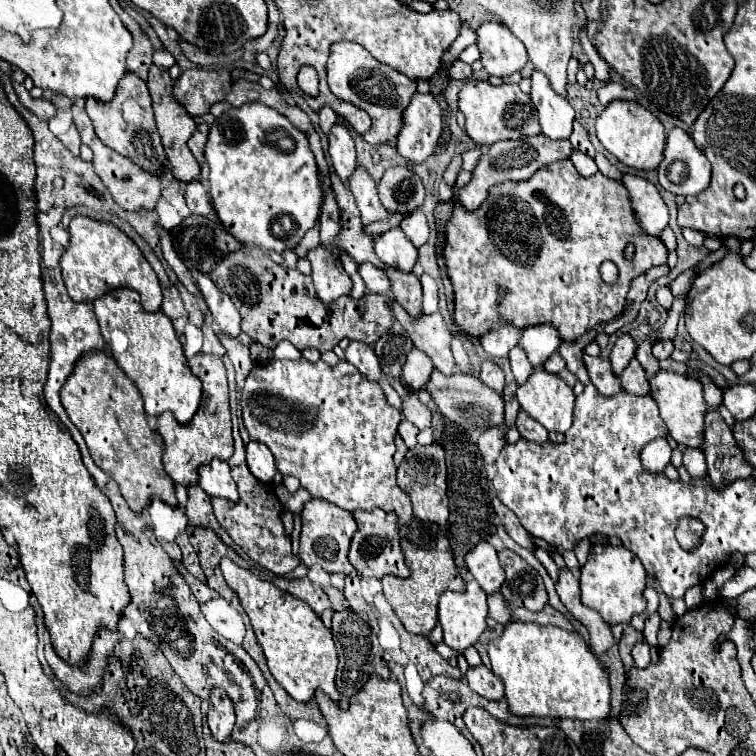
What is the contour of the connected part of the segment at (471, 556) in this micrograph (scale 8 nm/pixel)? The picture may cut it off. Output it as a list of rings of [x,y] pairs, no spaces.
[[[480,542],[466,554],[466,566],[486,594],[498,592],[504,582],[504,568],[498,562],[496,550],[488,542]]]

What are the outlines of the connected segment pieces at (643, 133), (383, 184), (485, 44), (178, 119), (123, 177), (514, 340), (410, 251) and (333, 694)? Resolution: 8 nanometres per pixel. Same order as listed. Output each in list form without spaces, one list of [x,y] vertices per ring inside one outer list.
[[[614,100],[608,104],[602,114],[596,118],[596,136],[600,144],[614,154],[622,164],[636,170],[654,170],[662,162],[664,146],[666,146],[666,130],[662,122],[646,108],[636,102]]]
[[[408,166],[388,168],[378,184],[380,202],[392,212],[414,212],[424,202],[424,186],[420,176]]]
[[[484,22],[478,30],[478,48],[480,62],[490,76],[510,76],[516,70],[522,70],[526,64],[526,48],[524,44],[498,22]]]
[[[152,64],[146,82],[148,82],[148,88],[150,88],[155,122],[158,132],[162,136],[162,146],[164,146],[164,152],[168,156],[168,162],[170,162],[170,168],[172,168],[172,176],[176,180],[180,180],[180,182],[200,180],[200,166],[198,166],[196,158],[192,156],[192,152],[186,146],[186,142],[192,136],[196,124],[194,124],[192,116],[174,100],[174,96],[172,96],[172,78],[170,78],[168,70],[162,70],[162,68]]]
[[[74,104],[72,106],[72,114],[74,114],[74,124],[80,132],[80,138],[84,144],[88,144],[94,152],[94,158],[92,158],[92,164],[94,164],[94,170],[96,174],[100,176],[100,180],[104,182],[104,186],[110,190],[110,194],[114,196],[114,200],[124,208],[124,210],[154,210],[156,206],[156,200],[160,196],[160,176],[158,174],[148,174],[144,172],[144,168],[138,168],[132,160],[128,160],[126,156],[120,156],[118,152],[114,152],[112,148],[104,146],[100,142],[100,138],[96,136],[94,132],[94,126],[86,114],[86,110],[80,106],[80,104]]]
[[[502,324],[500,328],[486,332],[484,336],[480,336],[480,344],[484,348],[484,352],[488,352],[490,356],[498,358],[498,356],[508,356],[508,352],[518,344],[520,340],[520,328],[512,328],[512,324]]]
[[[392,228],[376,236],[374,250],[386,266],[398,266],[404,272],[412,272],[412,266],[418,258],[414,244],[408,240],[408,236],[400,228]]]
[[[230,558],[220,560],[220,570],[224,574],[226,584],[238,594],[252,628],[256,632],[258,642],[268,660],[268,668],[272,676],[278,680],[282,688],[296,700],[308,702],[316,688],[322,688],[334,702],[340,700],[336,690],[336,666],[338,666],[338,652],[332,640],[330,630],[322,624],[320,616],[300,598],[282,592],[270,582],[260,580],[250,570],[240,568]]]

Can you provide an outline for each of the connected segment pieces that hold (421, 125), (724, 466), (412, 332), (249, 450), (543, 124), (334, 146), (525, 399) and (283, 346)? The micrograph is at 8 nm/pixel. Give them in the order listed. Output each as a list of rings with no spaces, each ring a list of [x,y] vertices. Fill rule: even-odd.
[[[414,94],[404,112],[404,128],[396,148],[410,162],[424,162],[438,144],[442,132],[442,110],[432,94]]]
[[[708,410],[704,414],[704,442],[700,450],[704,452],[708,476],[714,486],[722,486],[738,478],[748,478],[754,470],[744,460],[744,454],[736,444],[732,430],[718,410]]]
[[[390,300],[388,304],[392,308],[392,316],[404,326],[414,346],[428,354],[434,368],[438,368],[442,374],[454,374],[456,364],[454,364],[452,350],[450,350],[452,334],[446,322],[442,320],[440,312],[434,312],[430,316],[422,314],[414,318],[396,300]]]
[[[248,442],[246,446],[246,462],[248,462],[248,468],[252,470],[252,474],[264,482],[264,484],[270,484],[270,486],[278,486],[280,480],[282,480],[282,474],[278,472],[276,464],[274,464],[274,456],[270,452],[268,446],[260,444],[260,442]]]
[[[538,70],[532,74],[532,104],[536,106],[538,120],[542,134],[550,140],[570,138],[572,134],[572,122],[574,122],[574,110],[566,102],[566,98],[558,96],[544,74]]]
[[[334,124],[332,130],[328,132],[328,142],[330,142],[330,158],[332,164],[338,172],[338,176],[342,178],[342,182],[346,182],[350,178],[350,174],[356,170],[356,146],[354,146],[354,138],[350,134],[350,130],[342,124]]]
[[[534,370],[526,384],[518,386],[520,408],[538,420],[548,432],[566,432],[572,426],[574,392],[556,374]]]
[[[280,342],[274,350],[276,360],[298,360],[300,356],[302,356],[302,352],[298,348],[294,348],[290,342]]]

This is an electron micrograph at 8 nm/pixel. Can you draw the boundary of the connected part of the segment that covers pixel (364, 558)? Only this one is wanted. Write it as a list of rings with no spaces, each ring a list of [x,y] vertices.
[[[378,508],[372,512],[354,512],[354,520],[358,524],[356,536],[352,538],[350,544],[350,564],[360,572],[362,578],[384,578],[388,574],[408,578],[410,570],[404,560],[404,552],[400,548],[400,534],[396,526],[396,514],[384,514]]]

